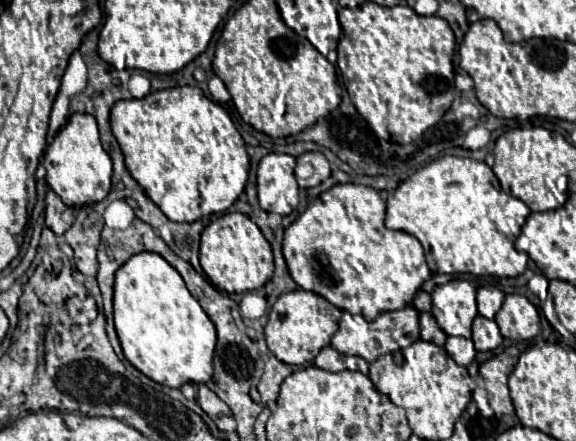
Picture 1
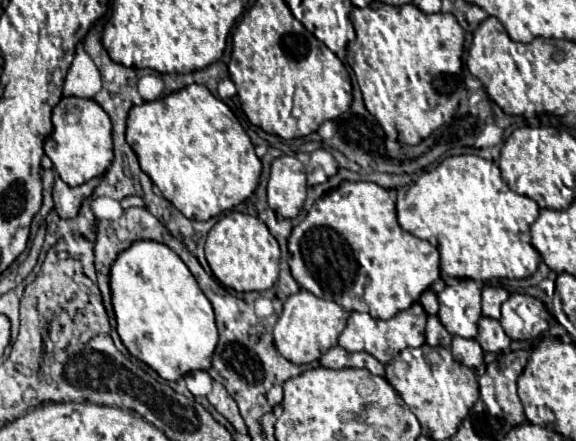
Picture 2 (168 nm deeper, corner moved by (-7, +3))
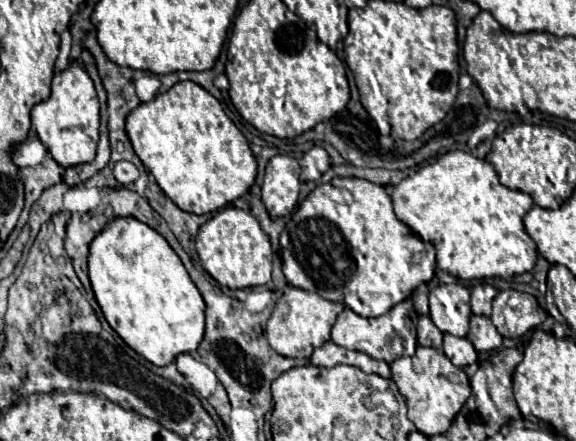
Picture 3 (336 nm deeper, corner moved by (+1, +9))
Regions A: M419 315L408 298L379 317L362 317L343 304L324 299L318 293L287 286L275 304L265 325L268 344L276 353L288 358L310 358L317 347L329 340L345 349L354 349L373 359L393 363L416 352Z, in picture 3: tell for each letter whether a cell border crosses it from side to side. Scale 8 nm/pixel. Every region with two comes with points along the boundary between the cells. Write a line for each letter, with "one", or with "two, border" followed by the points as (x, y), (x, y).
A: two, border (345, 307), (335, 318), (330, 329), (331, 339)

